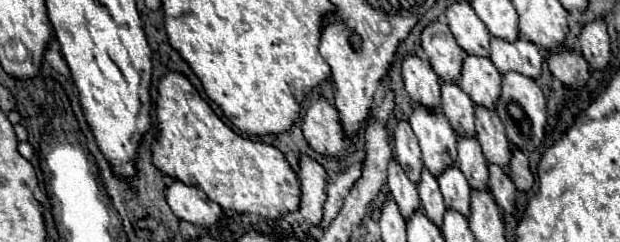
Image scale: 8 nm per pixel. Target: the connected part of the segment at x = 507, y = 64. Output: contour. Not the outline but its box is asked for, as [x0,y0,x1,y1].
[491,38,543,80]

